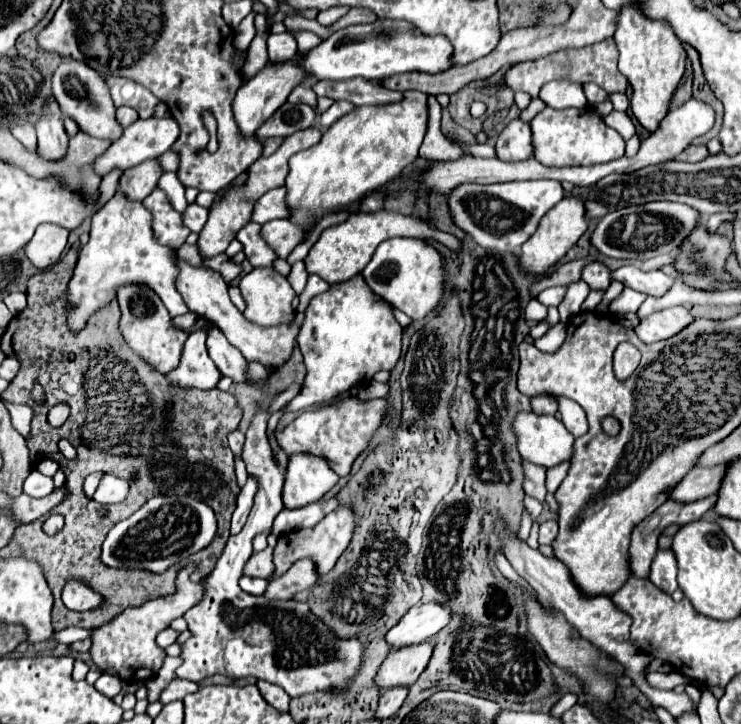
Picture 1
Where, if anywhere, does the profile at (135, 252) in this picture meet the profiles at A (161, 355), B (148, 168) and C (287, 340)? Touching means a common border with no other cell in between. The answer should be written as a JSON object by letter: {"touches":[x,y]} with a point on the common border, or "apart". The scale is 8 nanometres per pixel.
{"A":{"touches":[150,289]},"B":{"touches":[128,198]},"C":{"touches":[174,282]}}

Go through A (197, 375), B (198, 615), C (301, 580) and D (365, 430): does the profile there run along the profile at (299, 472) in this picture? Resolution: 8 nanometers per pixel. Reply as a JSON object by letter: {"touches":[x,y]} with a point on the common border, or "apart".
{"A":"apart","B":{"touches":[281,490]},"C":"apart","D":{"touches":[320,457]}}

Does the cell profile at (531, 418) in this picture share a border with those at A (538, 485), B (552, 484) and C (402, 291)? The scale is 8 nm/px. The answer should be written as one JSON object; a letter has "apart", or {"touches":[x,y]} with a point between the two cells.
{"A":{"touches":[534,463]},"B":{"touches":[557,464]},"C":"apart"}

